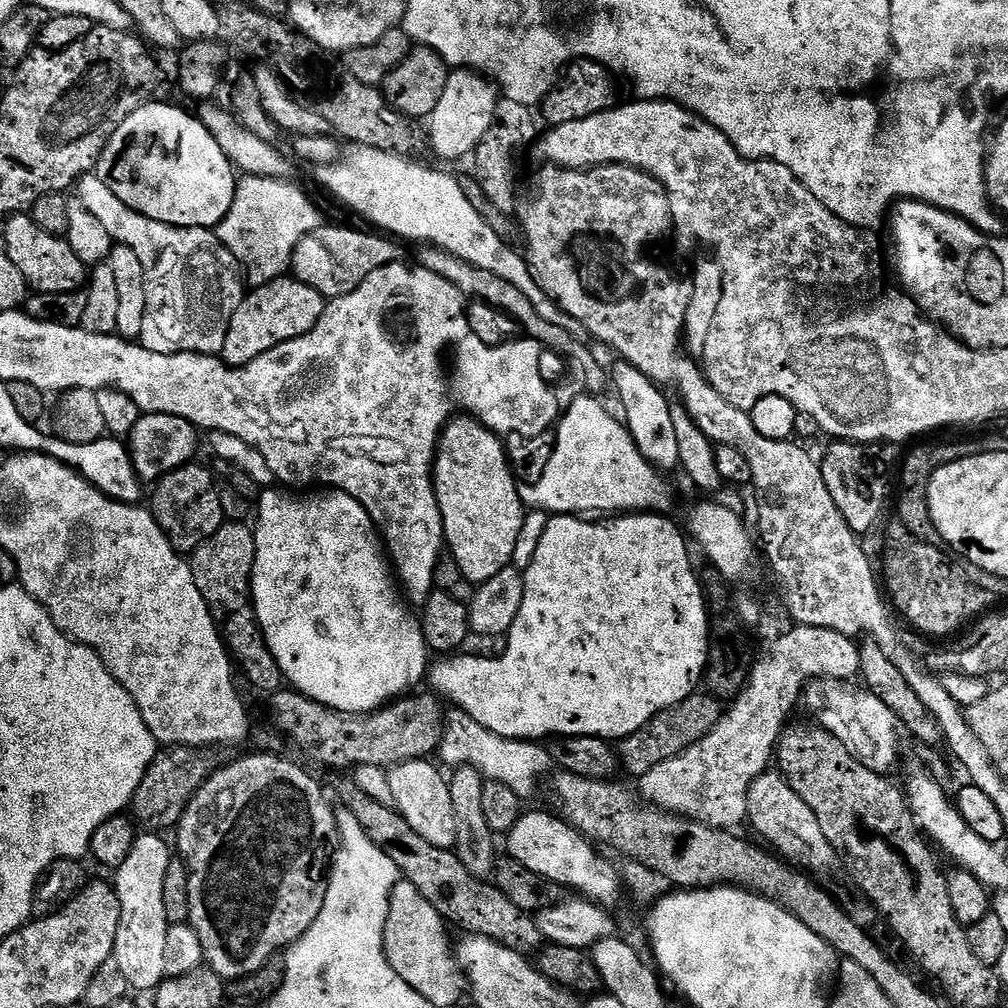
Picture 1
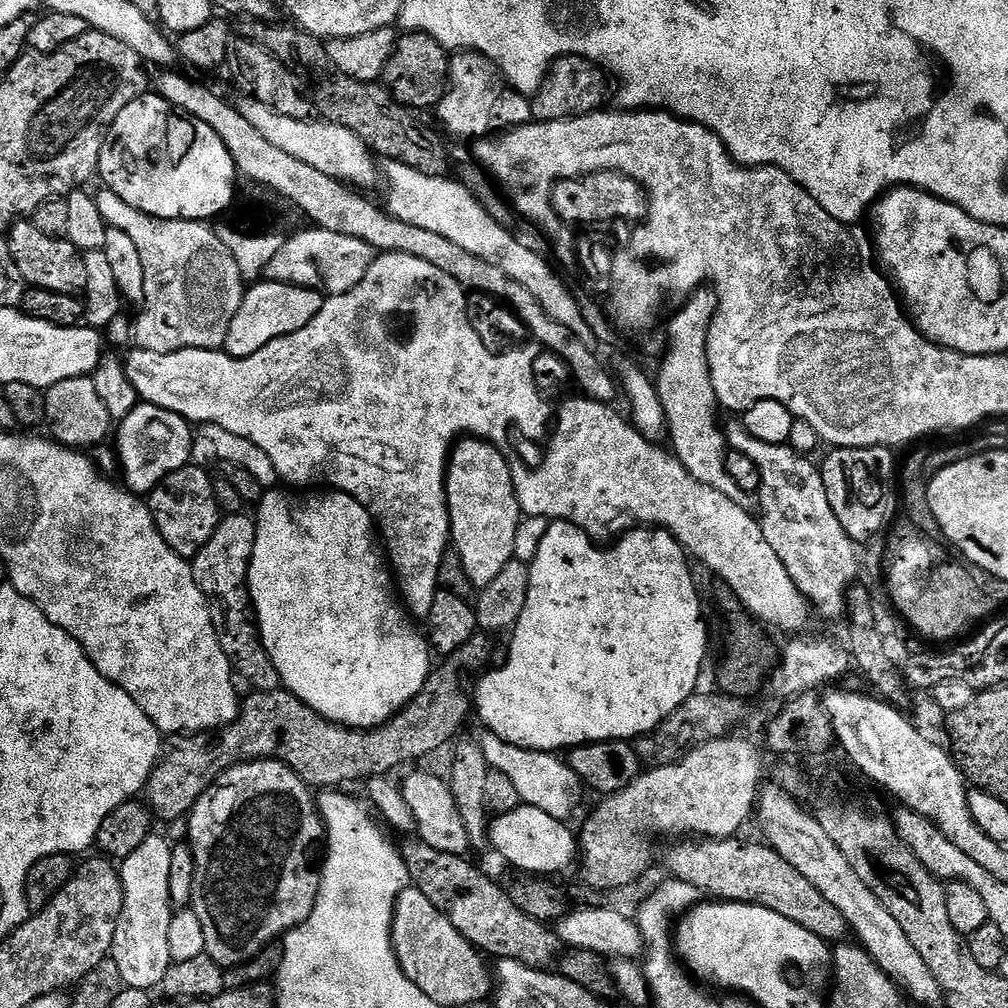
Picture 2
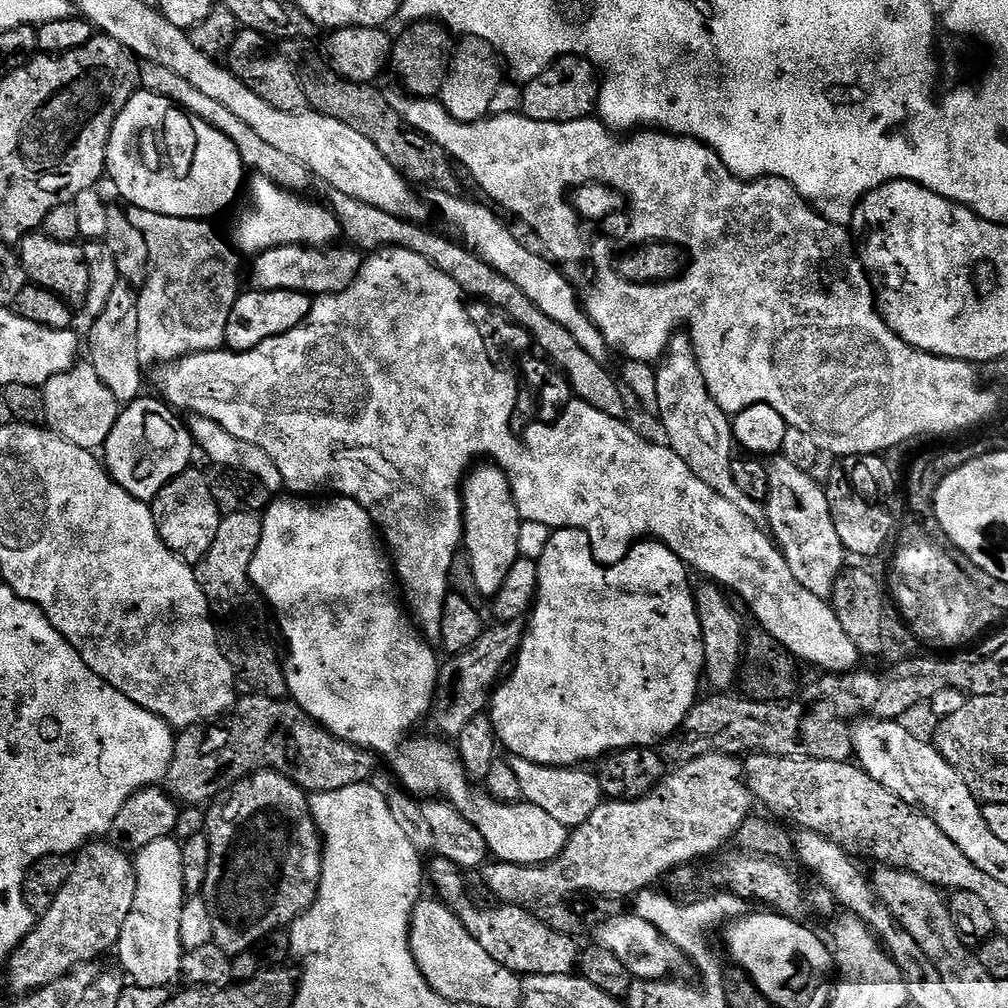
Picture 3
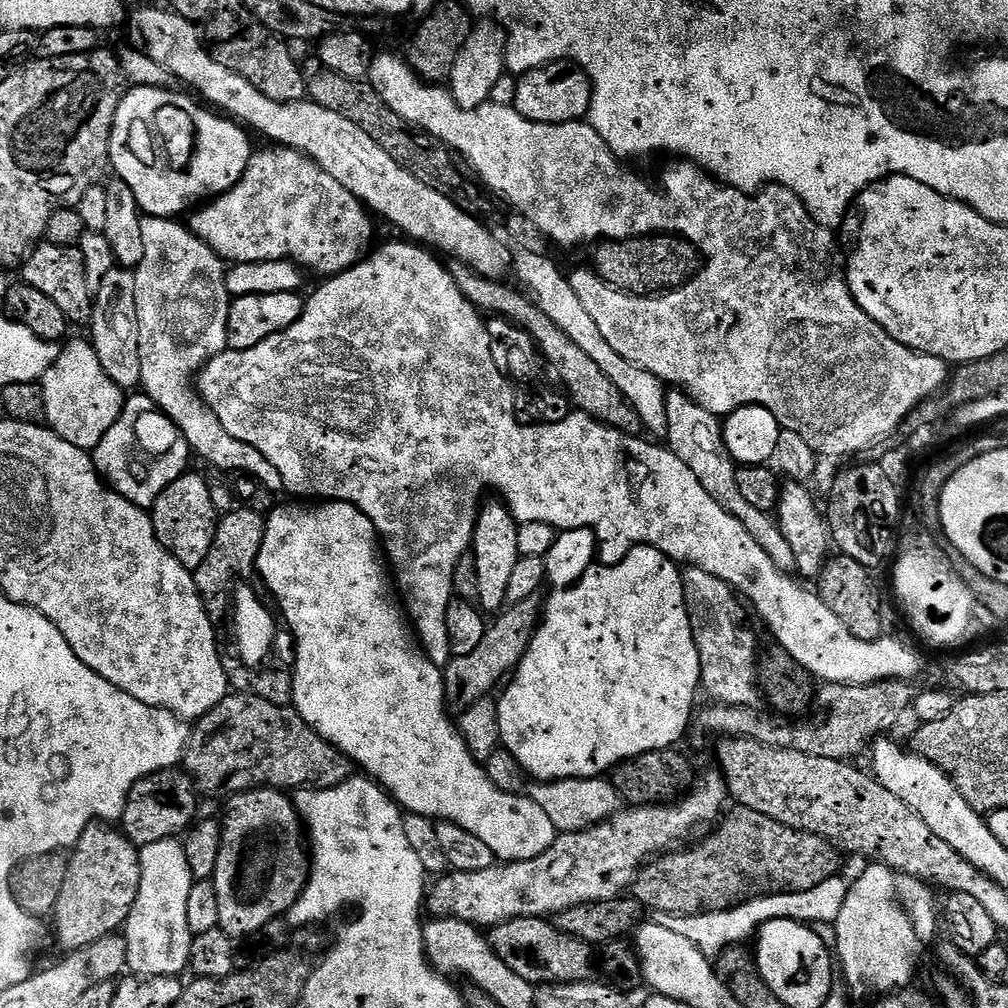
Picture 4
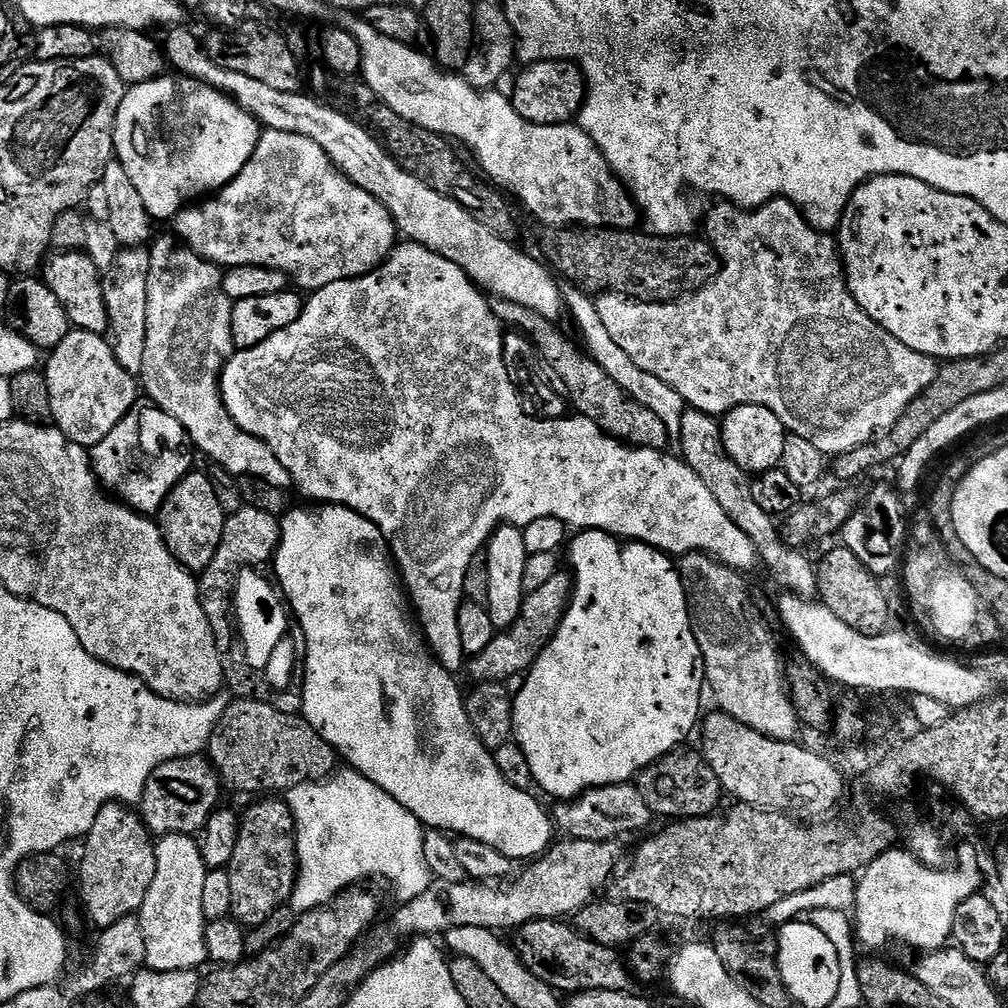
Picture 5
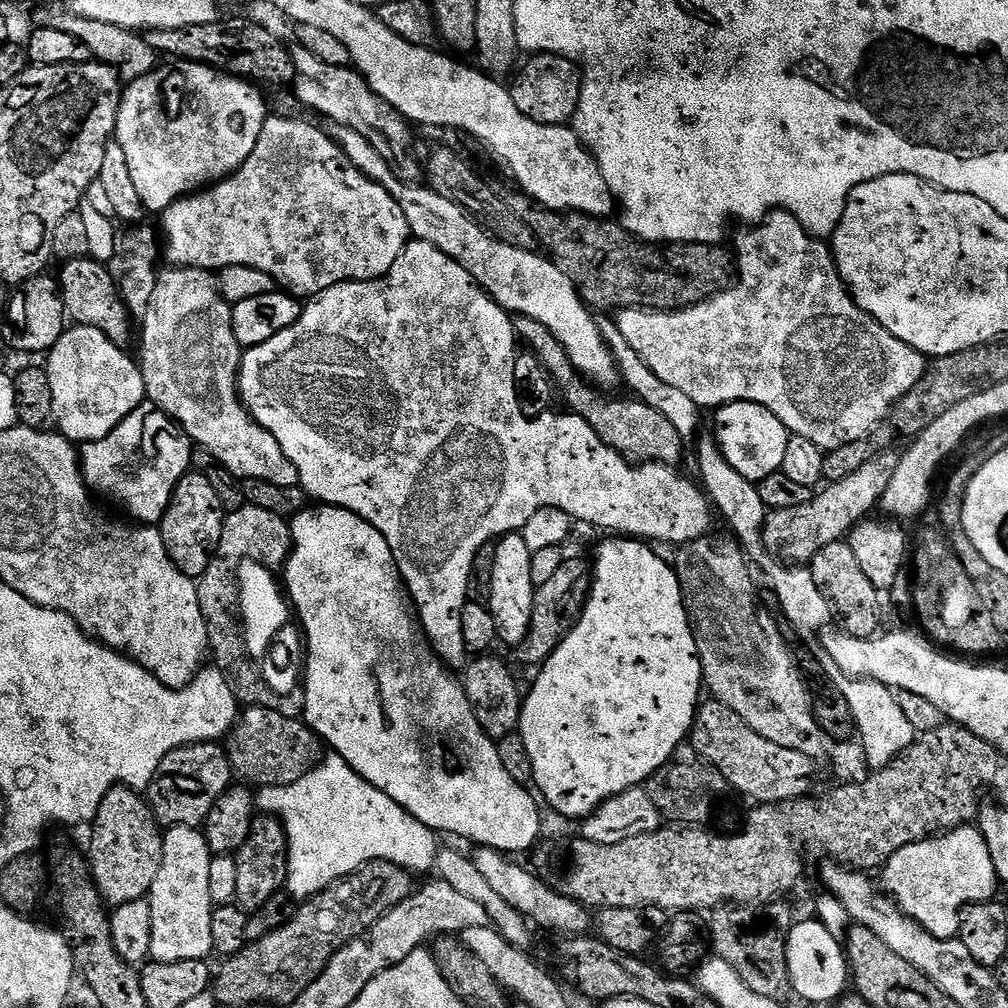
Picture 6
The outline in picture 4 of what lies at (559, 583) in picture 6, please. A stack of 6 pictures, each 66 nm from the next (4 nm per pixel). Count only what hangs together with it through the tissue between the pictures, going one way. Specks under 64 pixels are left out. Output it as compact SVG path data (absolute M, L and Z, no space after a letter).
M539 595L526 598L518 604L505 607L495 617L496 621L488 624L486 634L478 650L473 650L465 656L457 656L443 669L444 692L449 705L452 704L459 710L467 710L476 703L491 697L492 687L520 665L521 658L526 654L528 643L532 641L542 616L542 600Z

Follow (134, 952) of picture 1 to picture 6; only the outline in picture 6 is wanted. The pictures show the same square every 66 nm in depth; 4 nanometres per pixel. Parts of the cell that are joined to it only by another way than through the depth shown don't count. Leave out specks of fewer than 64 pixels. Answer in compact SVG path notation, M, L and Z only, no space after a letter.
M178 826L164 832L164 853L158 878L147 897L152 919L151 959L156 964L177 964L209 959L212 946L212 895L210 862L214 853L200 828Z

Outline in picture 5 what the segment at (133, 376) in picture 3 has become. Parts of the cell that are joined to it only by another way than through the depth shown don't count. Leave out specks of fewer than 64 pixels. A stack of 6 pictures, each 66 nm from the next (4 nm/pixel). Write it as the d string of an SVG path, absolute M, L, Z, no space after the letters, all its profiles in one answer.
M126 246L103 275L103 296L109 316L108 334L124 371L138 376L146 352L146 305L149 301L150 252L146 246Z

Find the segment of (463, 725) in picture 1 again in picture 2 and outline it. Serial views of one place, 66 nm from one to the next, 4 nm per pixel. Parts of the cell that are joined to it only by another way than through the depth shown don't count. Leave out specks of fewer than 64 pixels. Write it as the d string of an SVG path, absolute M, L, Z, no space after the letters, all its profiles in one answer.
M485 731L483 735L482 747L489 769L502 773L512 783L521 805L542 810L555 820L571 821L571 816L575 814L576 807L580 804L582 785L578 774L570 770L568 763L556 754L516 748L490 731Z

